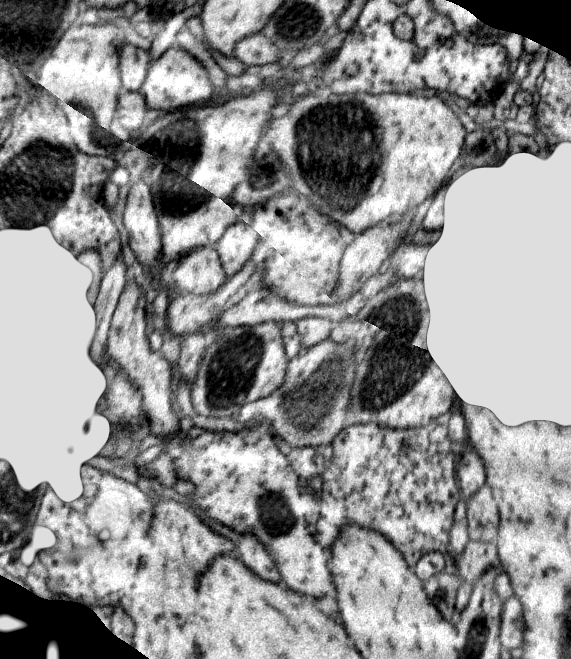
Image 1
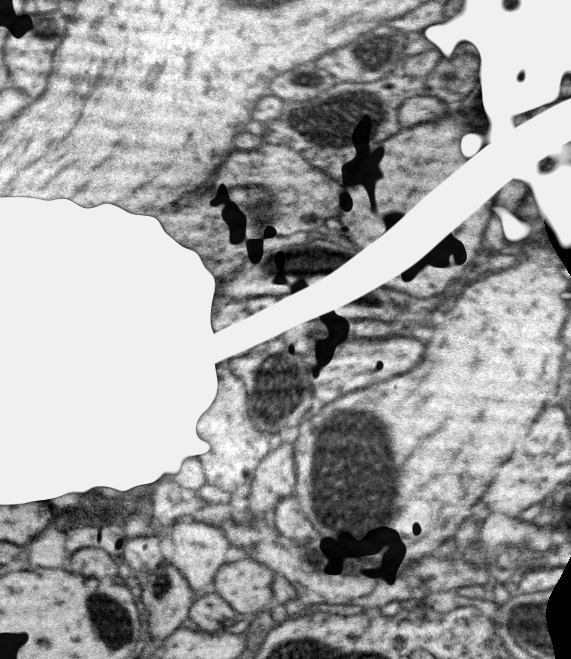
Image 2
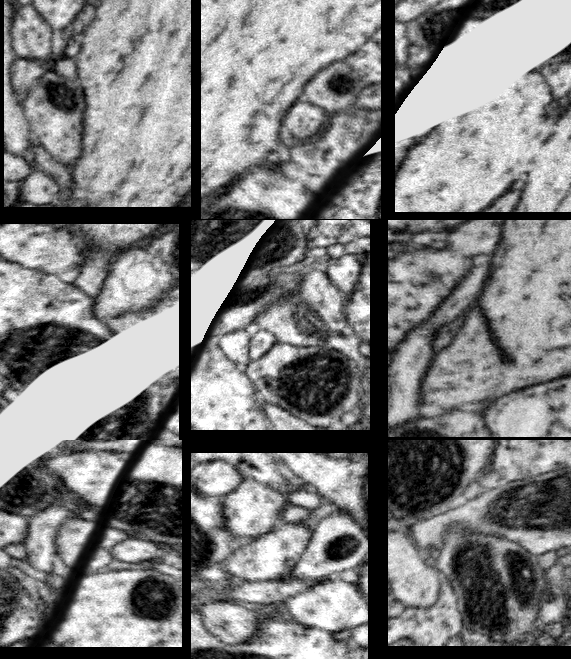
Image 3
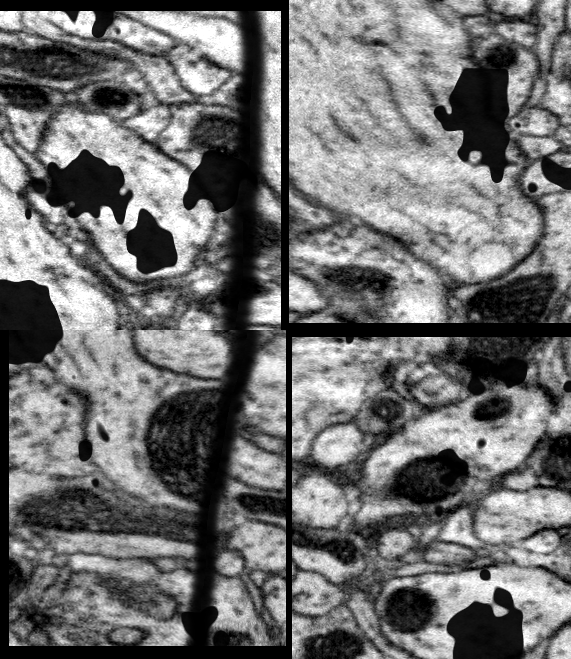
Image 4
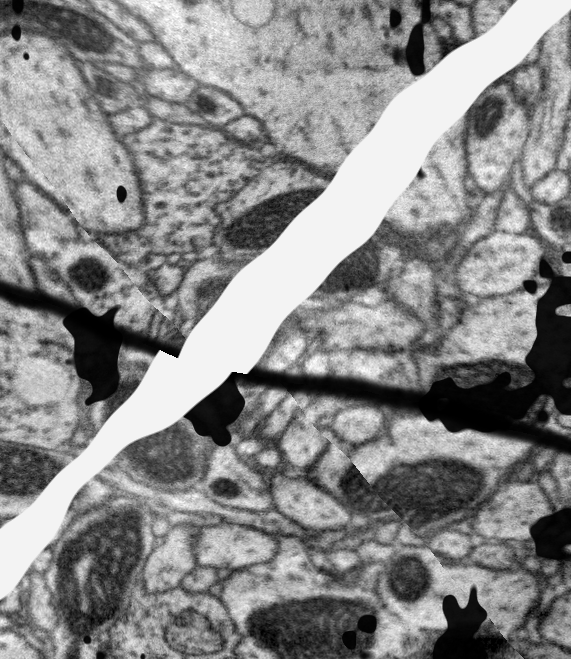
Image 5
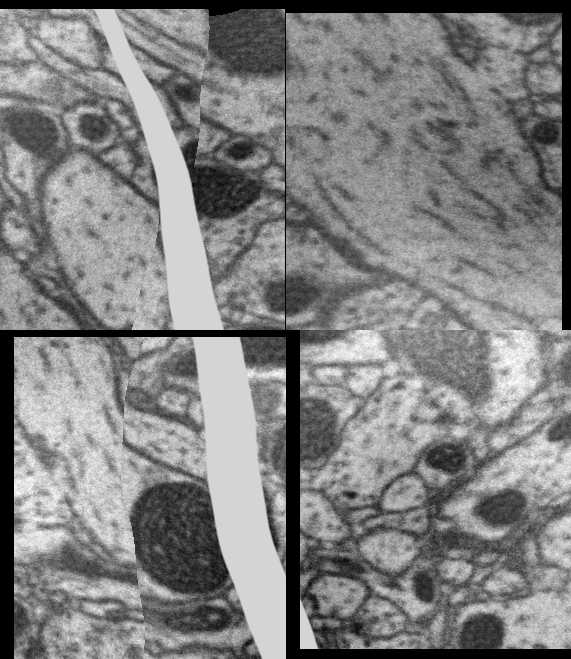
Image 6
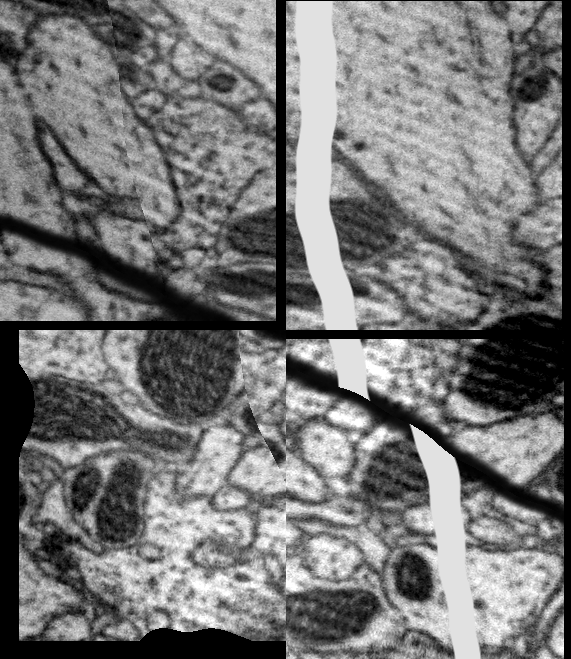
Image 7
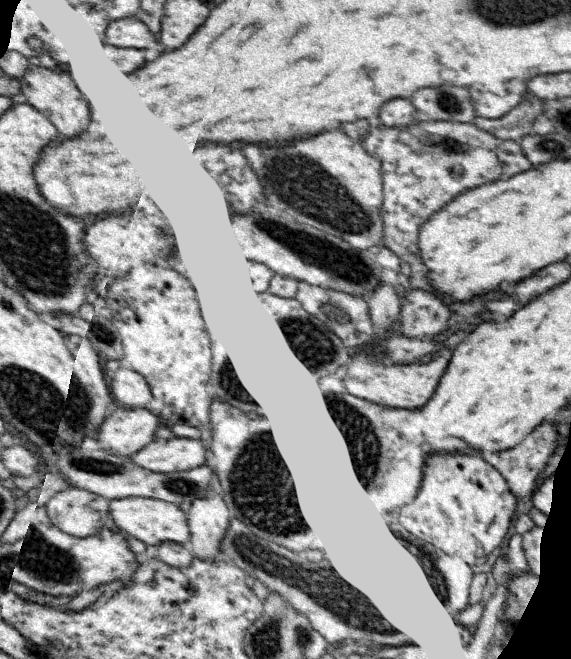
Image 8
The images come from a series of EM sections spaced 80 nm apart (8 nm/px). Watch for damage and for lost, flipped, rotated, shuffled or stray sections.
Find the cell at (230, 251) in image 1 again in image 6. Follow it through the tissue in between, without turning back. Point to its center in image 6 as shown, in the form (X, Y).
(404, 493)

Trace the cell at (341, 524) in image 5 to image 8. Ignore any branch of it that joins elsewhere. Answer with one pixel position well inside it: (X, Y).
(163, 456)

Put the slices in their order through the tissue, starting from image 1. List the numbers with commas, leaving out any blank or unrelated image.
1, 5, 3, 7, 8, 4, 6, 2

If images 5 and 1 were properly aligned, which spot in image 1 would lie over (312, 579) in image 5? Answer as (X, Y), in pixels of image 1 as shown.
(84, 199)

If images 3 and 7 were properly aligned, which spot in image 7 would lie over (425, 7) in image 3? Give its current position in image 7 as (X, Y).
(140, 9)

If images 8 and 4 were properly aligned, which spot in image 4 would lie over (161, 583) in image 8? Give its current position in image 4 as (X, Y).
(222, 599)

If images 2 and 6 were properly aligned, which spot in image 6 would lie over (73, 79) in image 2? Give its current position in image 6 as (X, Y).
(517, 170)

